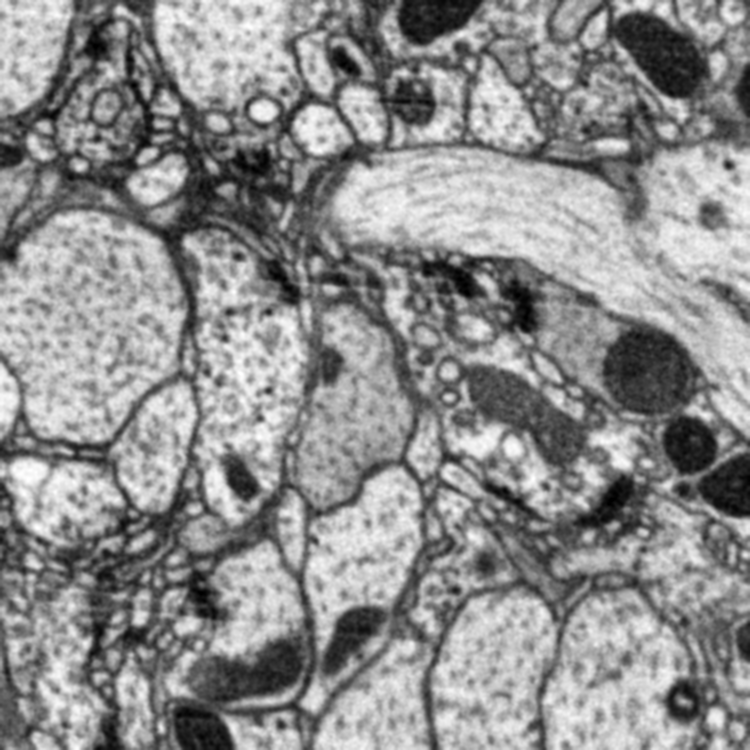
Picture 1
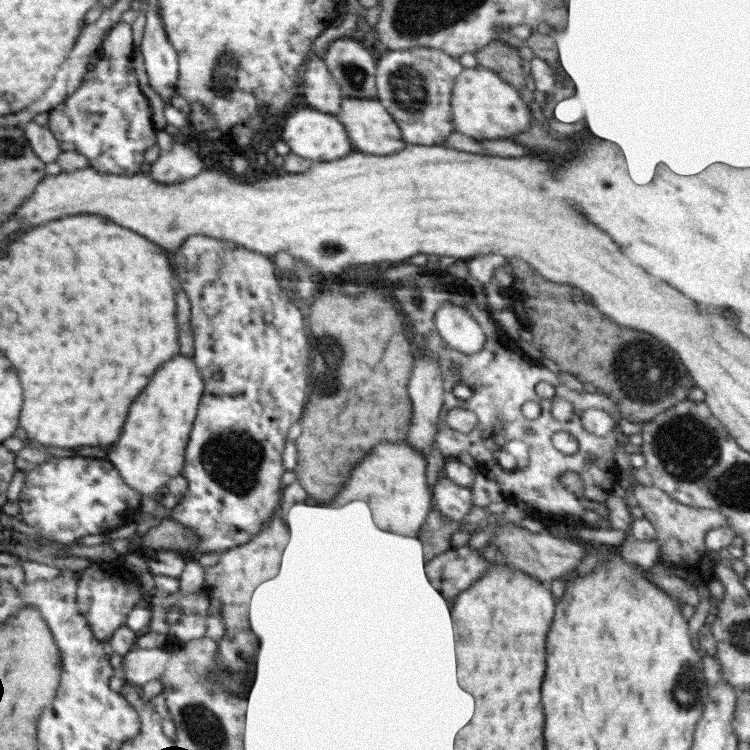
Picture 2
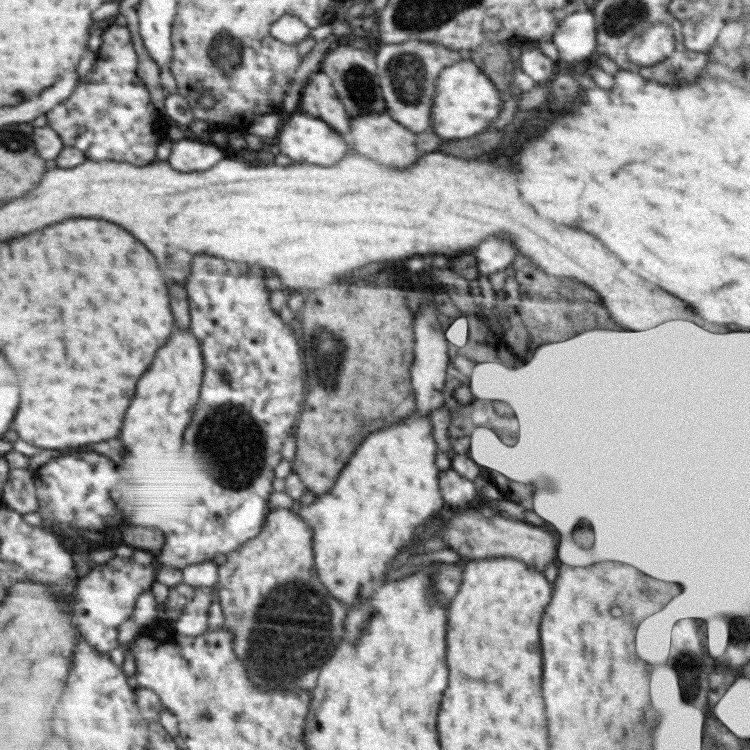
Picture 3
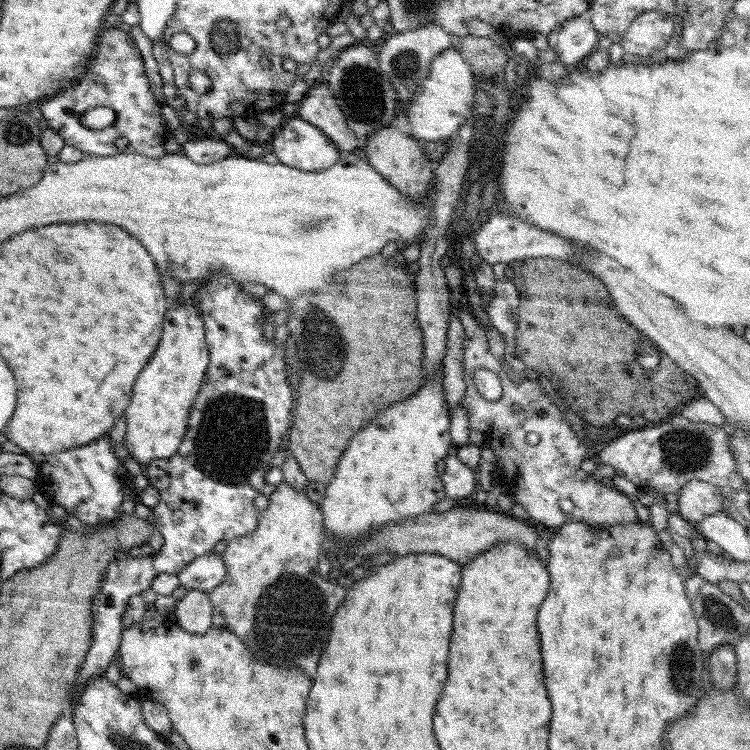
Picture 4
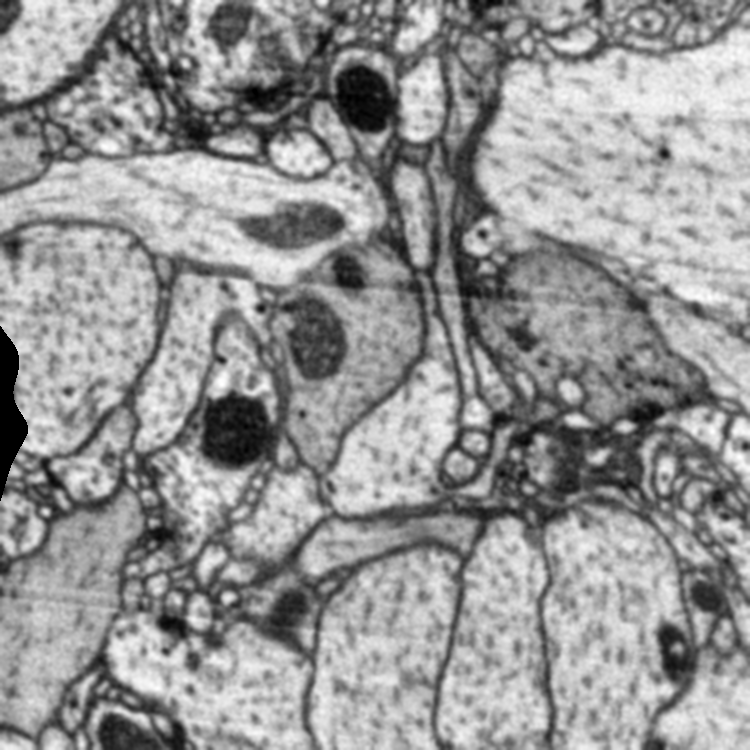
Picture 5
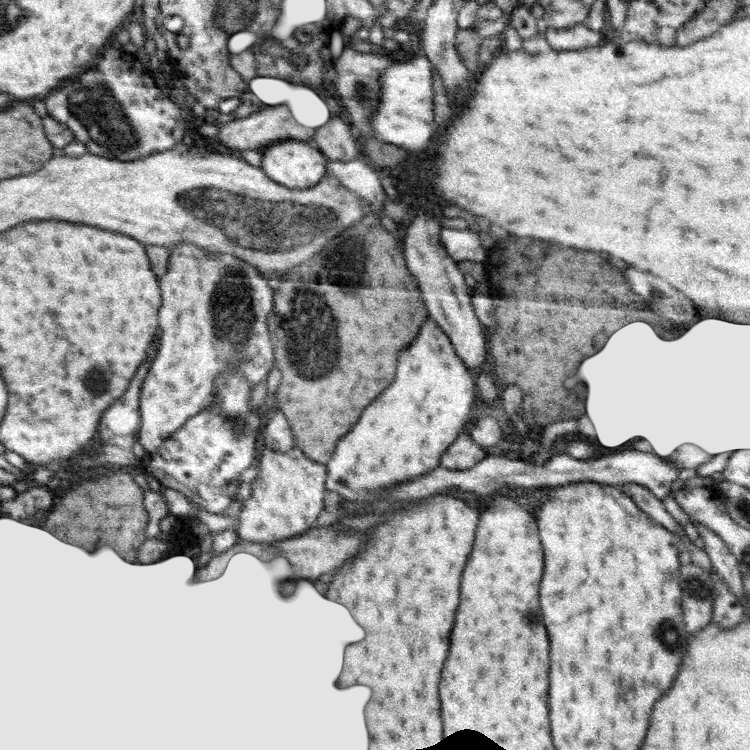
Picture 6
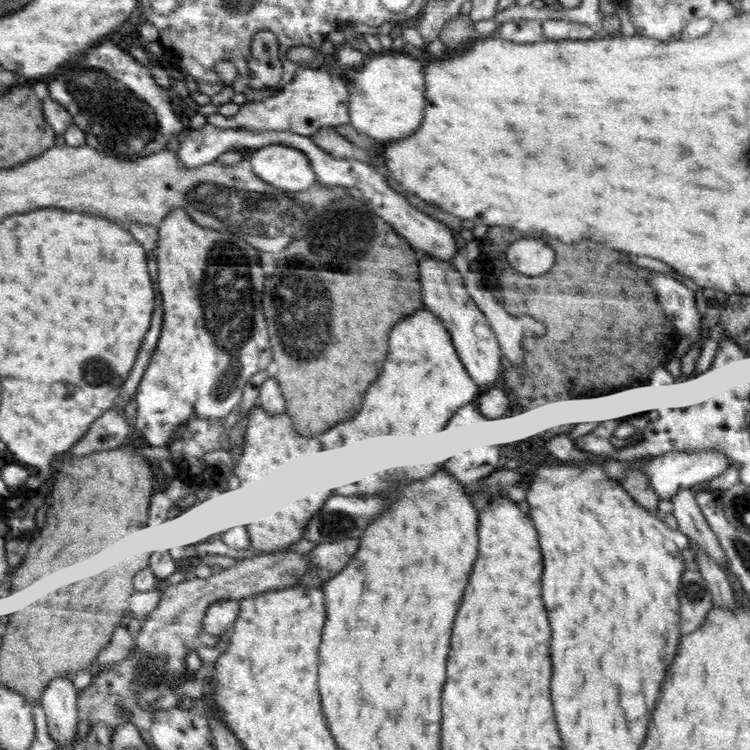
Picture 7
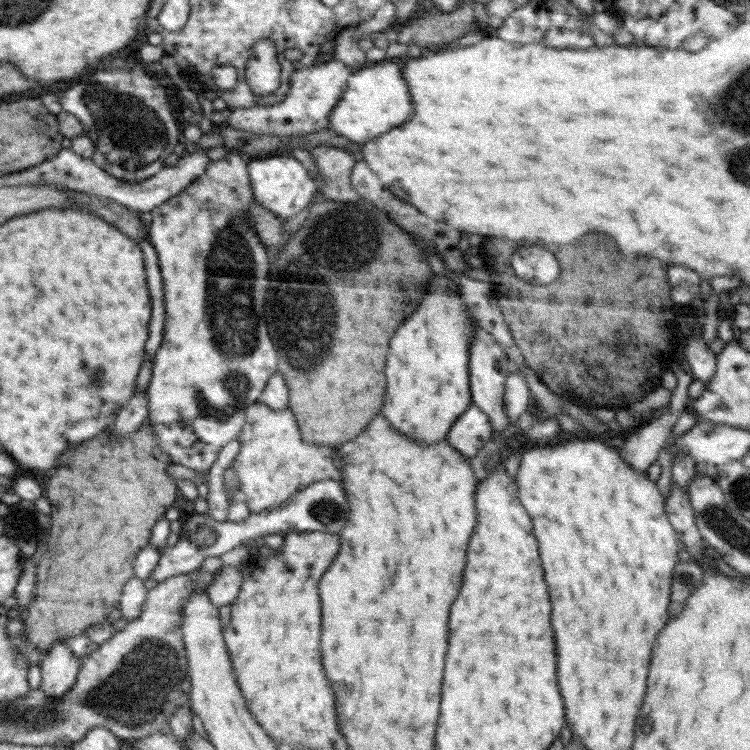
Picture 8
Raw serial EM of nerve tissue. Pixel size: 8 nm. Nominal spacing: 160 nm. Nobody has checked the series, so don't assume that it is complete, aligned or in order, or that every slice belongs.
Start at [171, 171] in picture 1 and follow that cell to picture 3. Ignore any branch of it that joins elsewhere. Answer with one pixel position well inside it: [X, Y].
[186, 156]

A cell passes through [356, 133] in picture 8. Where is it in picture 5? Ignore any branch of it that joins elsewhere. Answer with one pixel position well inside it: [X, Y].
[424, 100]

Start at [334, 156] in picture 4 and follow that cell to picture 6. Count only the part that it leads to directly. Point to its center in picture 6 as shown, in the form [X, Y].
[299, 164]

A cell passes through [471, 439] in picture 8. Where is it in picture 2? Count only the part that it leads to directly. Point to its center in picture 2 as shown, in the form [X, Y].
[455, 502]

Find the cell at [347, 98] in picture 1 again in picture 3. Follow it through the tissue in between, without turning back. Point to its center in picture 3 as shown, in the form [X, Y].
[379, 137]

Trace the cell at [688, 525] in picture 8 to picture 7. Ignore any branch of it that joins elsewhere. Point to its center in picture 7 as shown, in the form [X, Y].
[723, 596]

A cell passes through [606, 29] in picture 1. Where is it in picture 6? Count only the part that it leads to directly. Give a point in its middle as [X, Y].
[579, 38]

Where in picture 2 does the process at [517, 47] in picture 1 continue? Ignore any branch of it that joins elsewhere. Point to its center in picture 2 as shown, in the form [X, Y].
[505, 59]

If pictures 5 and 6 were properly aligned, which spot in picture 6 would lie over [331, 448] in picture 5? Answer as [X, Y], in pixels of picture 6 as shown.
[331, 448]

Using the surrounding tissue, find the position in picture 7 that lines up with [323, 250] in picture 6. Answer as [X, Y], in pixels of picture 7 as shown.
[319, 238]

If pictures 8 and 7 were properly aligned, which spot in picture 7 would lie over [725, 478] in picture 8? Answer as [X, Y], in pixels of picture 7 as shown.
[728, 488]

